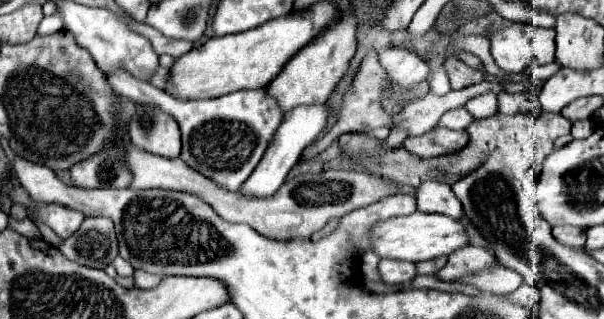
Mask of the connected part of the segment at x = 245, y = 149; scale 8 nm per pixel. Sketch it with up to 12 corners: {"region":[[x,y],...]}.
{"region":[[105,72],[117,94],[173,116],[183,162],[227,190],[283,120],[267,88],[177,100]]}

